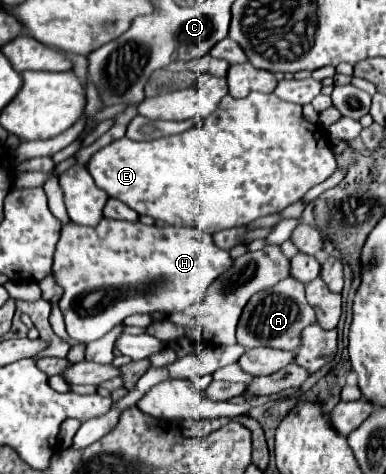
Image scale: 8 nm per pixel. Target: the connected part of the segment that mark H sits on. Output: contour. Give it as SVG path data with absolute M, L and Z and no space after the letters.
M103 218L97 226L89 228L89 226L79 226L79 224L73 224L69 222L67 226L63 226L63 232L61 232L61 238L57 242L57 250L55 250L55 256L53 256L53 274L57 278L57 282L63 286L63 296L59 300L59 306L61 306L61 312L63 312L63 318L65 318L65 328L67 328L67 334L69 338L77 340L77 342L83 342L83 344L89 344L93 340L99 340L103 338L113 326L121 324L129 314L135 314L135 312L143 312L143 314L149 314L149 312L165 312L165 314L173 314L173 312L183 312L185 308L189 308L191 304L199 304L205 296L205 288L221 274L225 272L225 268L229 268L231 264L231 256L221 250L219 246L215 246L213 242L213 236L211 234L203 234L199 232L197 228L175 228L175 226L145 226L141 222L125 222L125 220L109 220L109 218Z

